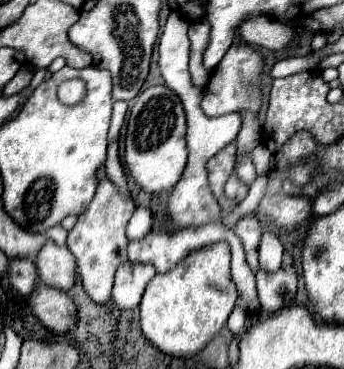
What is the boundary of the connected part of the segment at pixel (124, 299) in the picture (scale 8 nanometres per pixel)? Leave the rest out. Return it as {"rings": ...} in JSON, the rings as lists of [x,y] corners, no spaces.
{"rings":[[[124,263],[116,271],[112,299],[120,309],[134,309],[138,307],[142,293],[147,283],[156,275],[156,270],[151,264]]]}

